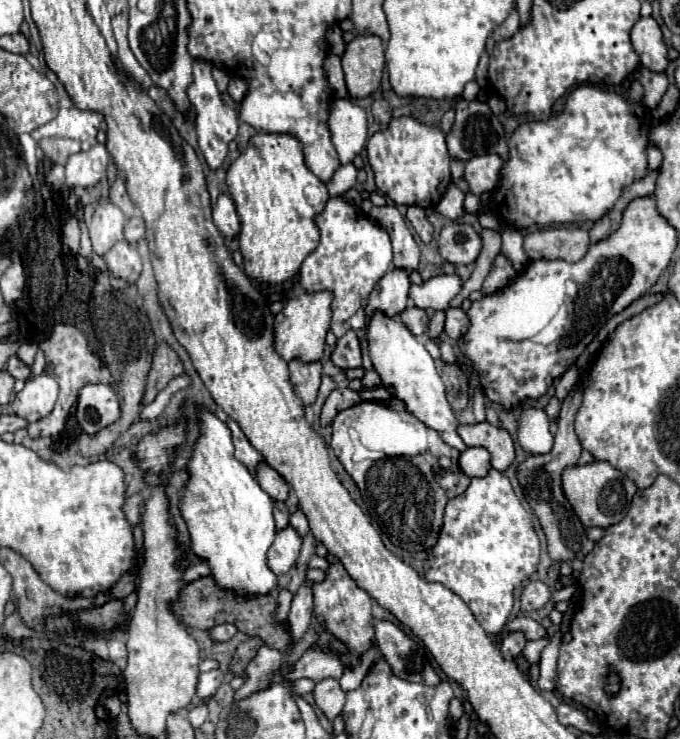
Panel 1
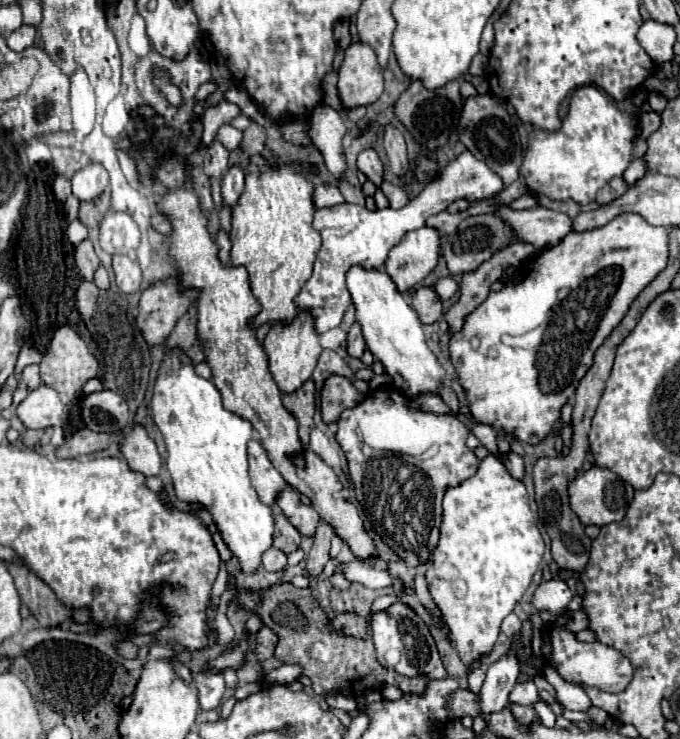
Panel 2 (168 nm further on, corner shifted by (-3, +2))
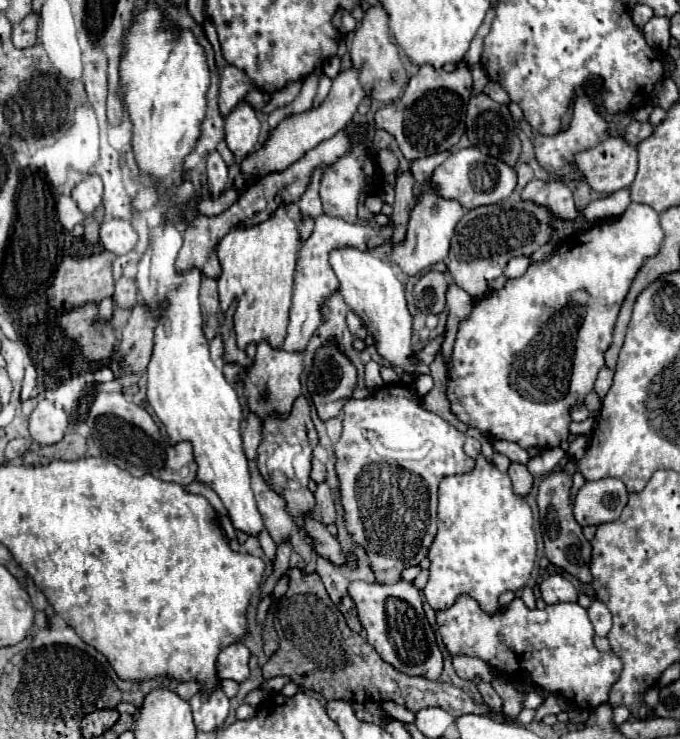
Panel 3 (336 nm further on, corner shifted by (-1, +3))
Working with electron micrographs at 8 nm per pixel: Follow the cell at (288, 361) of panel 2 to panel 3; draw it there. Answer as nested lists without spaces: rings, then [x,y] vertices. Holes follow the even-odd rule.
[[[266,341],[258,343],[258,351],[254,363],[248,369],[248,377],[244,379],[244,397],[248,411],[258,419],[266,419],[268,415],[288,417],[292,403],[300,395],[300,373],[304,369],[304,353],[288,353],[284,349],[272,349]]]

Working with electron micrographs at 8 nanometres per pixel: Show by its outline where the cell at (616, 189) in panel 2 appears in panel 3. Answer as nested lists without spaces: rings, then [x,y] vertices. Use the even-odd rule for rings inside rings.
[[[610,137],[584,153],[576,153],[574,165],[584,173],[594,191],[610,195],[632,185],[638,169],[638,153],[622,137]]]

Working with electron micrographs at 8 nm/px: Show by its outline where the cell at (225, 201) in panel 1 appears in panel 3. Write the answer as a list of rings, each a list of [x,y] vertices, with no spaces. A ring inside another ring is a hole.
[[[240,101],[226,117],[226,143],[236,161],[242,161],[250,151],[256,149],[258,131],[260,121],[256,111],[246,101]]]

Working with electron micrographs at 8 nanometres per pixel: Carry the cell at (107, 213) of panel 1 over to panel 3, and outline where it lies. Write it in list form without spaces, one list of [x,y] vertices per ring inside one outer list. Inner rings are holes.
[[[106,217],[100,225],[100,241],[106,251],[112,251],[114,255],[126,255],[138,243],[138,235],[128,221]]]

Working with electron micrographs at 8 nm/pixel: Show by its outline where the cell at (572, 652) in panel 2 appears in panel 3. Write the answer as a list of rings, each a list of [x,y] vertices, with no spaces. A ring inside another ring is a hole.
[[[460,595],[452,607],[436,611],[436,623],[438,631],[442,635],[442,641],[448,649],[448,653],[454,655],[468,655],[468,657],[478,657],[482,661],[504,674],[504,678],[515,681],[523,678],[527,683],[536,685],[548,693],[560,695],[568,699],[574,707],[578,709],[594,709],[600,703],[608,699],[610,687],[616,683],[622,671],[622,661],[614,651],[602,653],[594,647],[594,629],[588,619],[588,613],[584,607],[578,603],[556,603],[556,605],[546,605],[542,611],[540,609],[528,609],[522,601],[522,597],[514,597],[512,603],[504,611],[496,613],[484,613],[480,609],[478,601]]]

